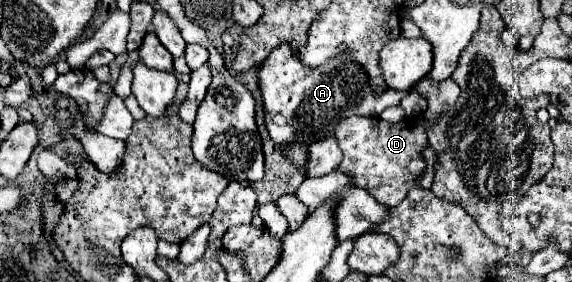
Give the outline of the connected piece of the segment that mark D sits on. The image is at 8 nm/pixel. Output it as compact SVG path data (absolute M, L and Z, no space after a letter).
M423 78L419 84L425 84L425 94L429 100L429 108L419 120L401 120L399 124L385 122L381 118L359 118L351 116L343 120L335 128L335 138L339 142L339 148L343 150L343 162L339 164L339 170L343 170L347 176L351 176L351 182L359 188L367 190L375 200L397 206L407 196L407 192L417 186L417 178L425 172L427 162L421 158L421 150L427 146L427 128L429 124L435 124L439 116L443 116L451 106L457 102L461 90L459 86L449 78L443 80L443 84L433 84L431 80Z

